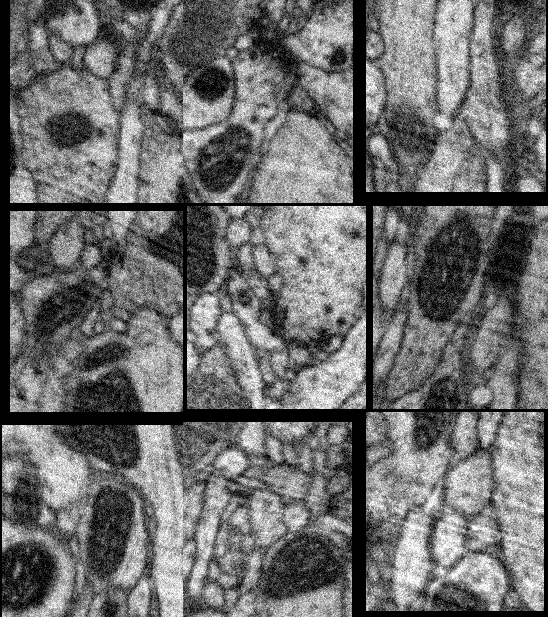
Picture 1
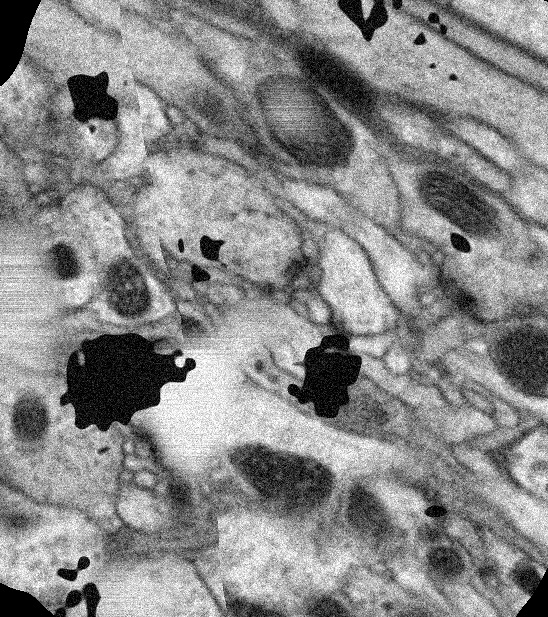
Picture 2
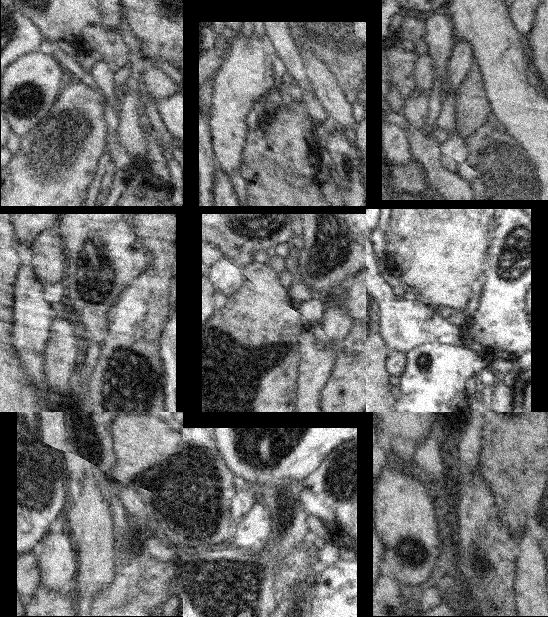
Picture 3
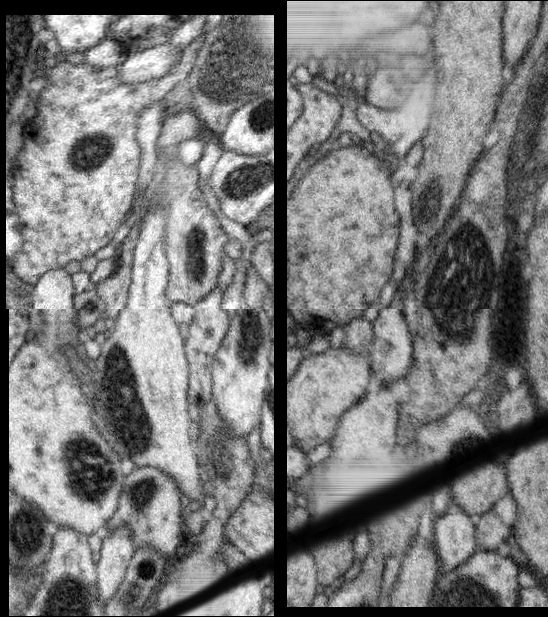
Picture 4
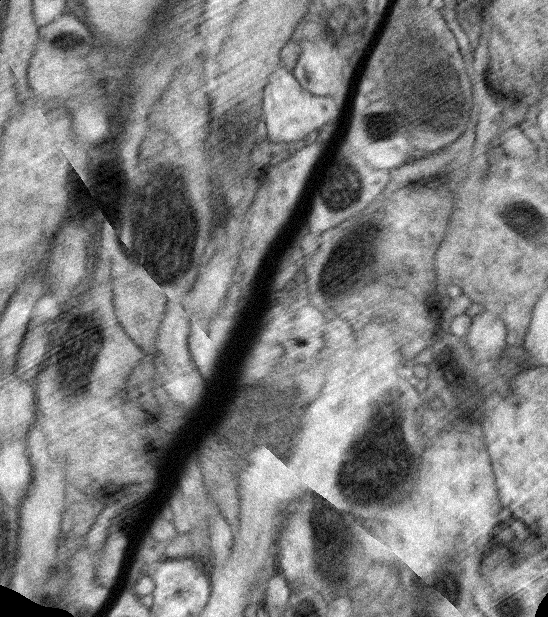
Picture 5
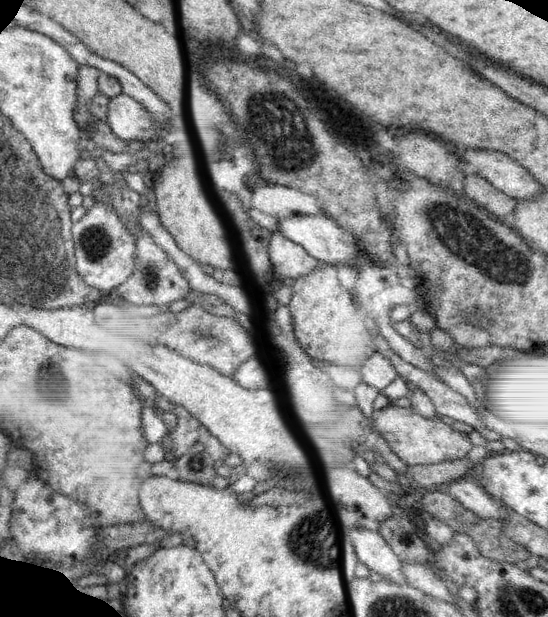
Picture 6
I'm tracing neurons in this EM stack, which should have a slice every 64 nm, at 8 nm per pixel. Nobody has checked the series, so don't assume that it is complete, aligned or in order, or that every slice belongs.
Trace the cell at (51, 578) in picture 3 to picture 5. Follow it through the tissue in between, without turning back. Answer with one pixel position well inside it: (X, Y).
(10, 471)

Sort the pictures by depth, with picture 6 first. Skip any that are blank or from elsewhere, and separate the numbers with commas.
6, 4, 2, 5, 1, 3

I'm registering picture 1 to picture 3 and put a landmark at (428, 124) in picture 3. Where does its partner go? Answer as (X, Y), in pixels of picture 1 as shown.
(233, 499)

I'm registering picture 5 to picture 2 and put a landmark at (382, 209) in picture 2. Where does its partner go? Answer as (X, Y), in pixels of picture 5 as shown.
(141, 326)

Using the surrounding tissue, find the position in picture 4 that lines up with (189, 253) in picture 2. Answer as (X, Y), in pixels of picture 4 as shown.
(292, 223)

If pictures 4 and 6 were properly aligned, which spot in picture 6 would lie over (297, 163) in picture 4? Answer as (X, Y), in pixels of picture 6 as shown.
(154, 236)

